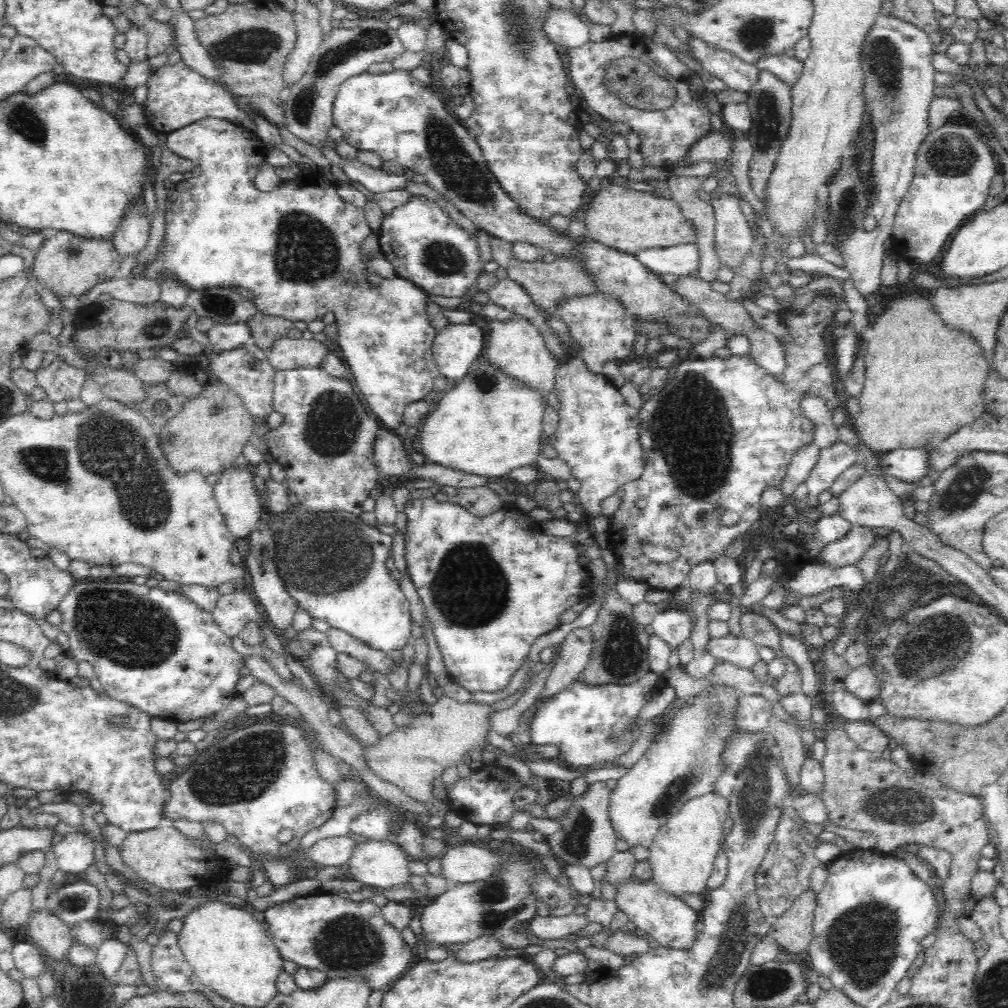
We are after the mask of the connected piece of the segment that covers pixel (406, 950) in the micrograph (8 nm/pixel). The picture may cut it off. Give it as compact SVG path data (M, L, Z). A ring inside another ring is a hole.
M320 892L275 904L264 911L264 916L272 942L284 961L294 962L305 969L323 972L329 979L364 979L366 985L370 987L370 992L380 990L387 993L390 986L402 978L414 964L413 948L404 941L397 928L386 922L380 907L369 899L355 902Z

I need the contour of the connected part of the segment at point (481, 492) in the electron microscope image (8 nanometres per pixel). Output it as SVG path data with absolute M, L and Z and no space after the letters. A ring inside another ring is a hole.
M488 487L458 489L450 500L478 517L488 516L505 504L498 494Z

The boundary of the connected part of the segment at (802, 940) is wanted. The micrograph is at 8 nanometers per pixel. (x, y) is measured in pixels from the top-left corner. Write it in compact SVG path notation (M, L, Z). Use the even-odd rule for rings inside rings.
M809 889L800 894L782 916L776 917L776 923L771 925L768 934L773 936L780 950L794 954L807 951L816 905L817 894Z

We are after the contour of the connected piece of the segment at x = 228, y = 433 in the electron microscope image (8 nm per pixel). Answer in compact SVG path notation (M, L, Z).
M206 383L202 396L189 399L181 412L158 432L162 455L178 477L190 472L198 472L206 478L219 476L242 454L253 433L252 419L242 405L242 400L223 383Z

